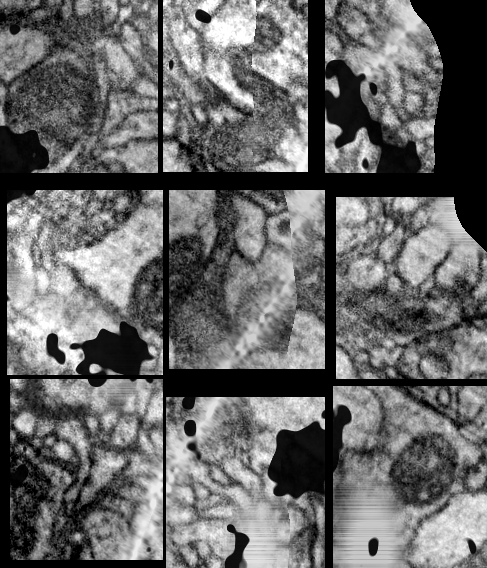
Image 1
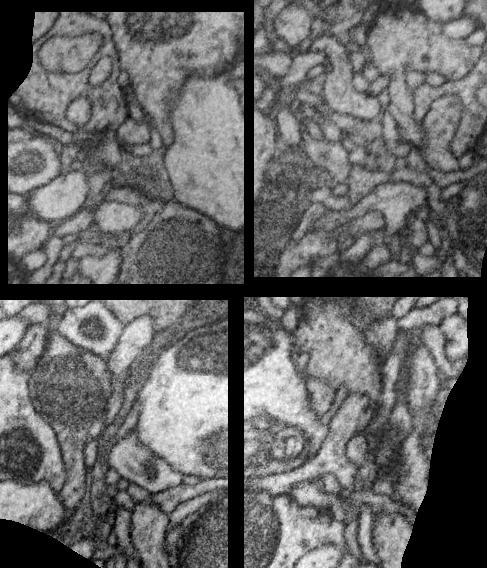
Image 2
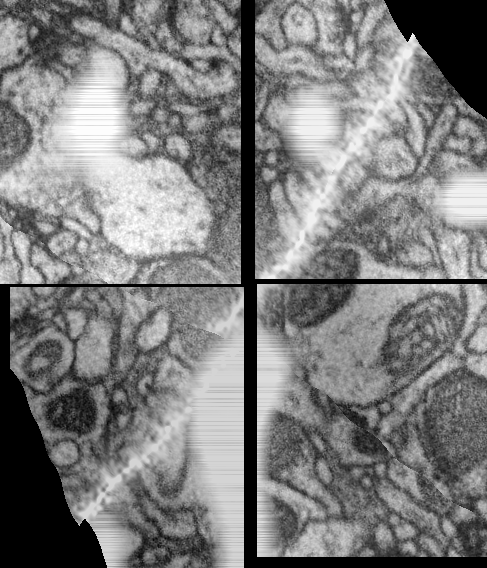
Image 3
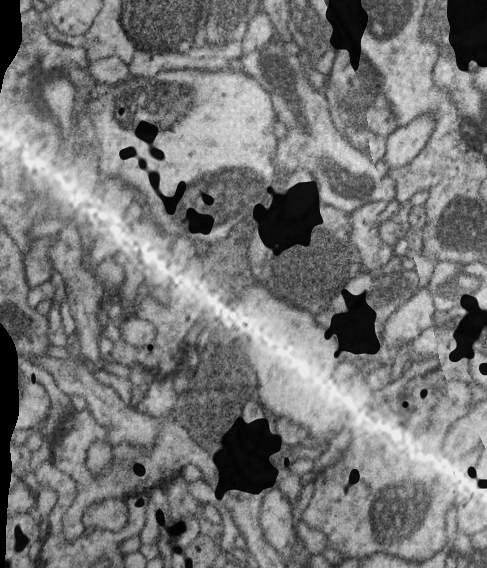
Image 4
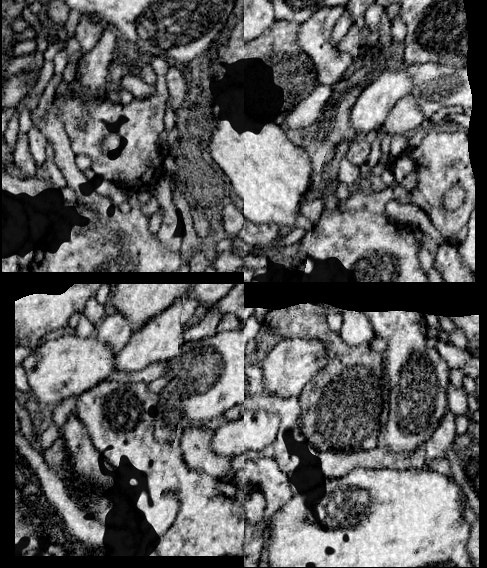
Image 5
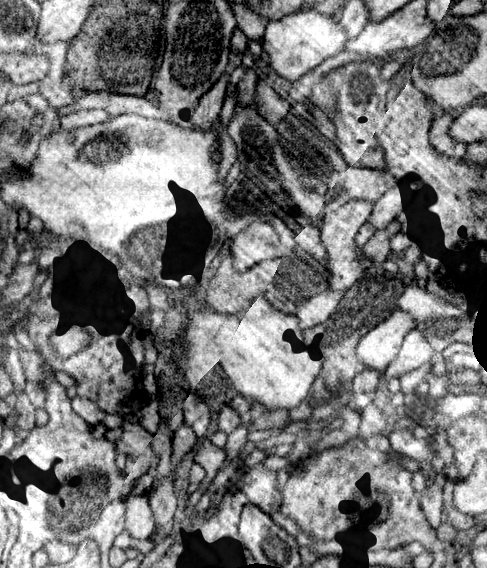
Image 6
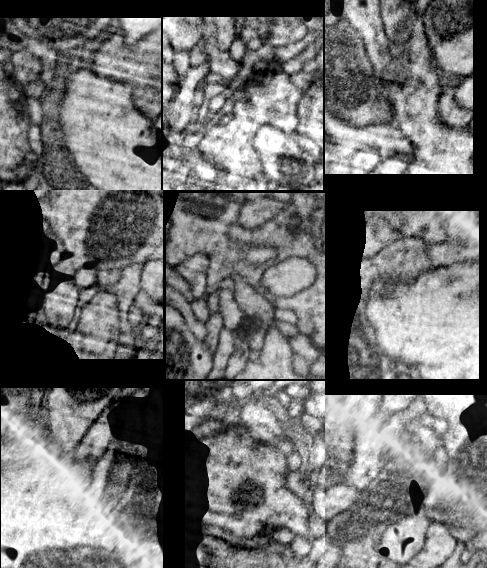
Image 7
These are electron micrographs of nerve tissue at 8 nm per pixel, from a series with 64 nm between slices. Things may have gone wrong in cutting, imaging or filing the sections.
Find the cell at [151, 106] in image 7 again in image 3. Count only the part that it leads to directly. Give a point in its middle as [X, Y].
[198, 308]

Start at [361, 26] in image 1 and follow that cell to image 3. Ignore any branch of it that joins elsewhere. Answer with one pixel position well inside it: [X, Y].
[153, 553]

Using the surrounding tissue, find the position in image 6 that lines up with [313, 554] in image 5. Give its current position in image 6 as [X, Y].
[77, 193]

